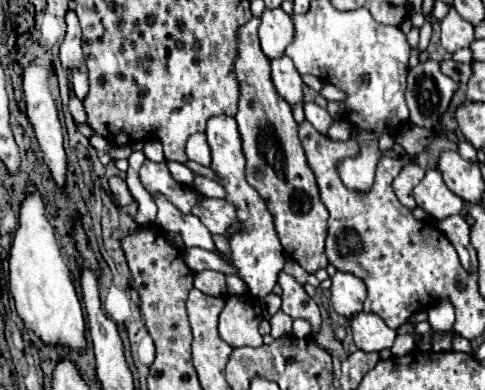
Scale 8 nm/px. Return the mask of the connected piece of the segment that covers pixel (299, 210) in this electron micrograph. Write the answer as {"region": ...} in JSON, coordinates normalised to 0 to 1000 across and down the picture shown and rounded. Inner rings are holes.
{"region":[[[518,46],[493,77],[493,154],[485,159],[485,190],[497,221],[493,287],[485,292],[485,308],[493,344],[501,349],[501,395],[509,400],[509,462],[518,462],[518,477],[542,503],[542,513],[551,513],[588,656],[649,703],[658,687],[674,687],[678,677],[670,656],[678,544],[658,508],[649,446],[641,441],[629,385],[616,364],[600,272],[567,236],[559,210],[555,149],[538,128],[530,77],[534,46]]]}

